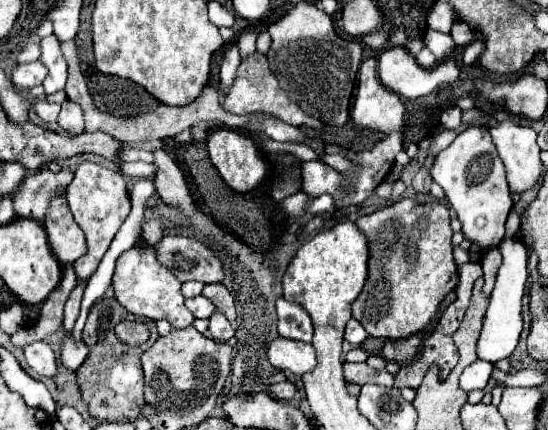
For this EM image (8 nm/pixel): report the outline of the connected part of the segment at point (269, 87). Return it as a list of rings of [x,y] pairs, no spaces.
[[[253,53],[249,59],[245,59],[241,65],[239,65],[239,71],[237,71],[237,77],[235,77],[235,83],[229,91],[229,95],[225,97],[225,103],[223,107],[231,113],[235,113],[235,109],[263,109],[267,113],[273,113],[275,117],[283,119],[285,123],[293,125],[293,127],[313,127],[317,131],[321,131],[323,123],[305,115],[287,95],[285,91],[281,91],[275,75],[271,73],[269,65],[267,65],[267,57],[261,55],[261,53]]]

